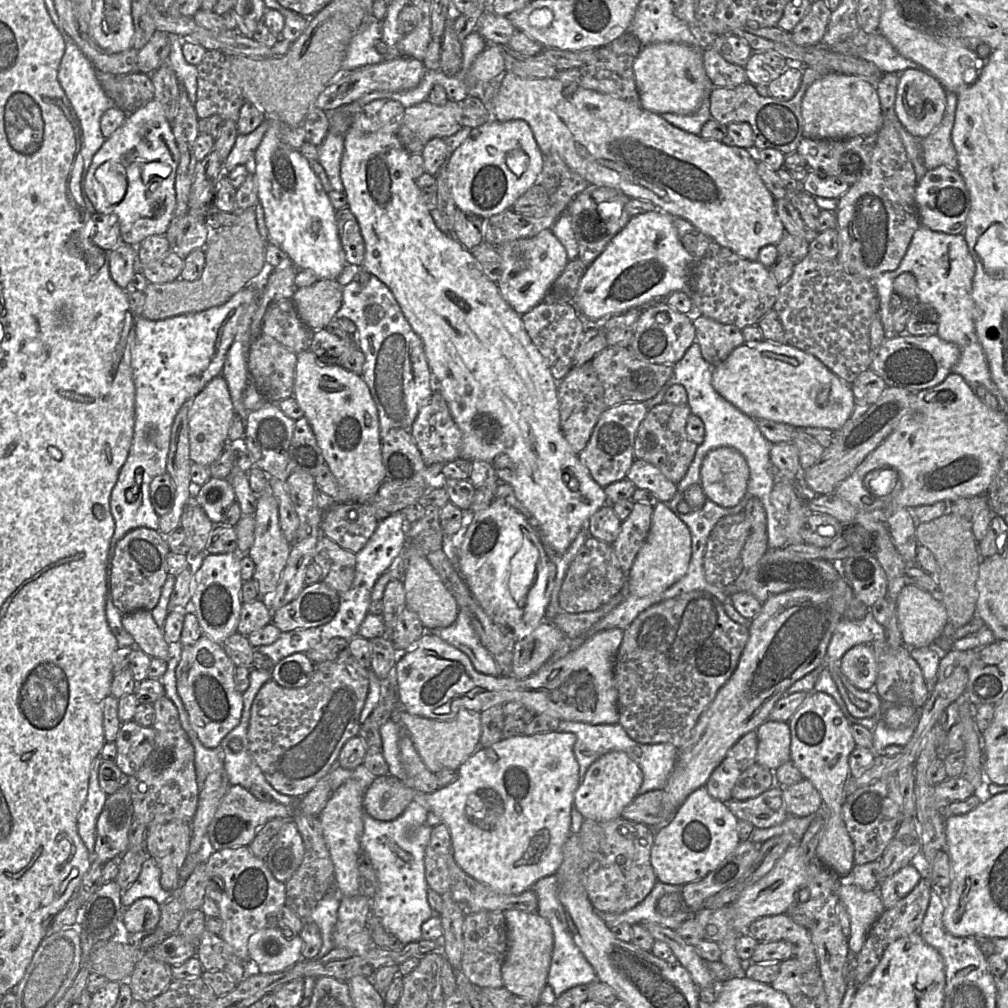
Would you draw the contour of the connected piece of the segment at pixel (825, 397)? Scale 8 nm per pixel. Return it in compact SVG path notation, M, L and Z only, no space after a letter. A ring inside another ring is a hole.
M743 343L712 368L712 385L745 415L795 428L840 429L855 406L851 384L834 374L818 358L789 344Z

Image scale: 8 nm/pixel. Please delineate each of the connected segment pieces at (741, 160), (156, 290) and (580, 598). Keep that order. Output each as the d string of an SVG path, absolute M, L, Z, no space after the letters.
M505 71L500 79L500 87L492 99L492 118L497 121L509 121L513 119L522 119L526 121L532 130L533 136L542 154L557 154L571 170L581 175L589 185L616 188L629 198L649 200L663 212L666 212L671 216L681 217L688 220L696 230L709 236L722 248L729 248L740 257L751 261L757 261L761 247L769 244L776 245L785 233L783 224L775 209L775 198L766 188L758 175L758 160L756 159L754 152L751 151L752 149L730 146L723 143L721 140L707 139L700 135L686 132L668 123L660 114L642 108L639 102L626 101L610 94L585 88L578 88L572 95L569 94L568 96L565 96L564 85L556 77L545 79L524 79L511 72Z
M255 208L237 212L238 216L233 225L221 227L210 236L204 248L206 264L199 279L187 281L180 277L167 283L148 283L144 291L142 317L148 320L162 320L222 305L264 269L267 241L264 241L258 232Z
M590 537L571 562L559 593L559 605L568 613L597 610L616 596L627 583L612 545Z

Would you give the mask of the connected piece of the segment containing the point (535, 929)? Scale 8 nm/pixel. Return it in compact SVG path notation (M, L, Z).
M511 909L505 911L504 915L509 941L506 960L502 966L504 987L514 996L525 998L536 1005L540 1003L541 993L547 985L554 946L552 927L537 913Z

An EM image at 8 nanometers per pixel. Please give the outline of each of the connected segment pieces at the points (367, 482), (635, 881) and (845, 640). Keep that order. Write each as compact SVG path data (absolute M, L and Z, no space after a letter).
M302 351L297 354L293 397L308 419L325 463L340 487L350 494L350 502L366 503L371 500L386 477L381 457L377 409L362 376L340 365L322 364L311 351Z
M622 817L602 822L601 826L606 838L605 852L582 872L582 881L596 911L622 913L642 902L657 882L650 857L655 831Z
M869 612L859 620L843 618L836 626L826 652L827 662L840 662L842 656L853 646L885 641L883 625Z

